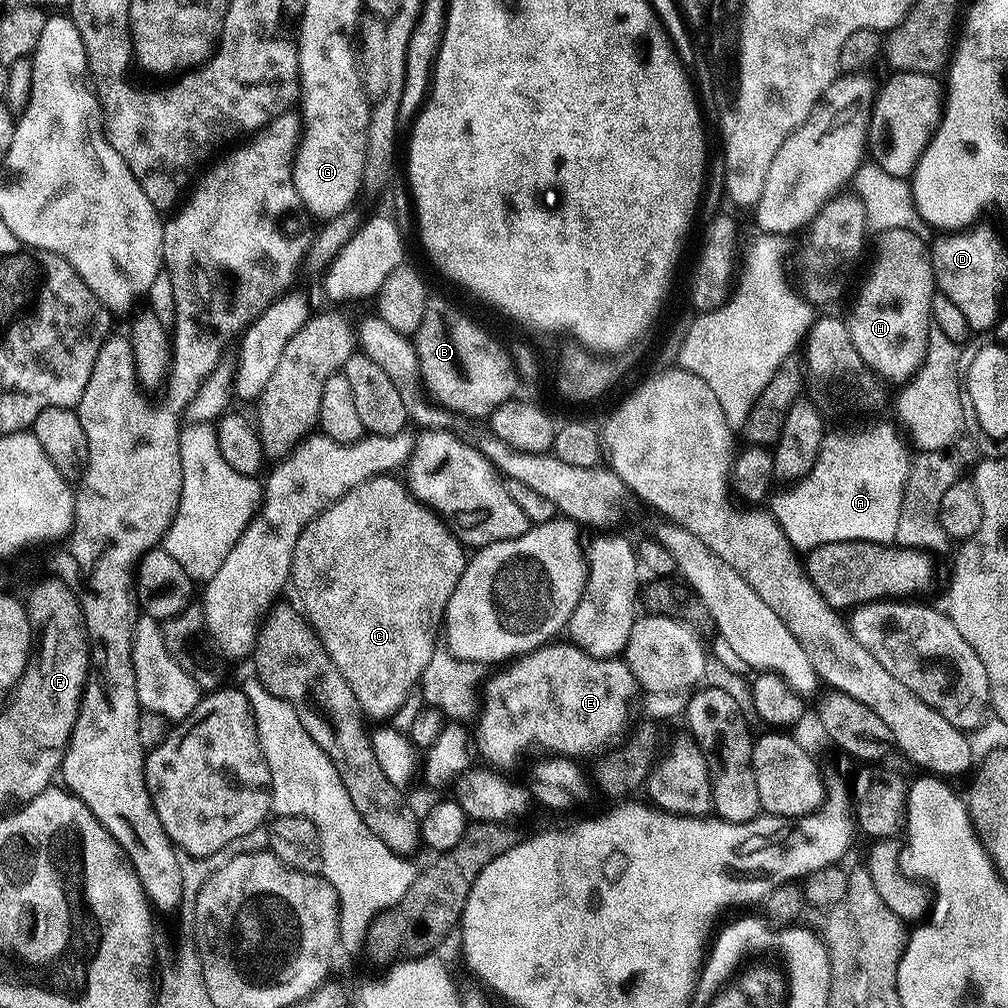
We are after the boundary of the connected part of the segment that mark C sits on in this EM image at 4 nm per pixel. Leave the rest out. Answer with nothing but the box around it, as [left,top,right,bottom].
[291,474,466,722]

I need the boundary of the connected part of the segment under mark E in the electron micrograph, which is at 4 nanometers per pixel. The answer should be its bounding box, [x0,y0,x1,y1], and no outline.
[474,642,638,770]

